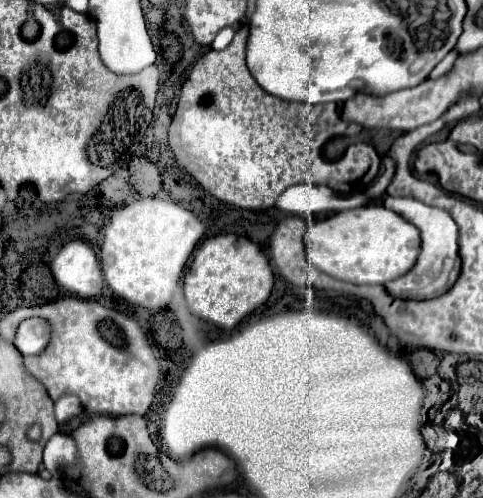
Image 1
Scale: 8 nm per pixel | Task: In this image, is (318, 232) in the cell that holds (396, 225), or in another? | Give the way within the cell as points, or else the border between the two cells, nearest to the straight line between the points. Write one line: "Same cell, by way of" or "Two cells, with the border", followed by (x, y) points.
Same cell, by way of (359, 223)

